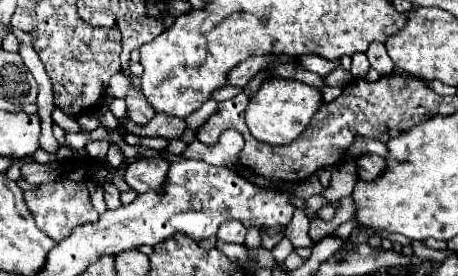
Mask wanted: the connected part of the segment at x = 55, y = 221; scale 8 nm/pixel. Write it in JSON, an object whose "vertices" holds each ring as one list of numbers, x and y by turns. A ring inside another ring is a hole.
{"vertices":[[81,164,77,170,67,168,67,176,61,176,51,186,41,184,39,190,25,192,25,202,27,202,29,210,33,212,33,218,35,218,37,226,49,238,53,238,55,242,59,242,59,238,67,238,67,234,71,234,71,230,75,226,81,226,81,224,87,224,87,222,95,222,95,218,99,218,99,214,91,206,89,190,85,186,85,174,89,174,89,166,87,164]]}

